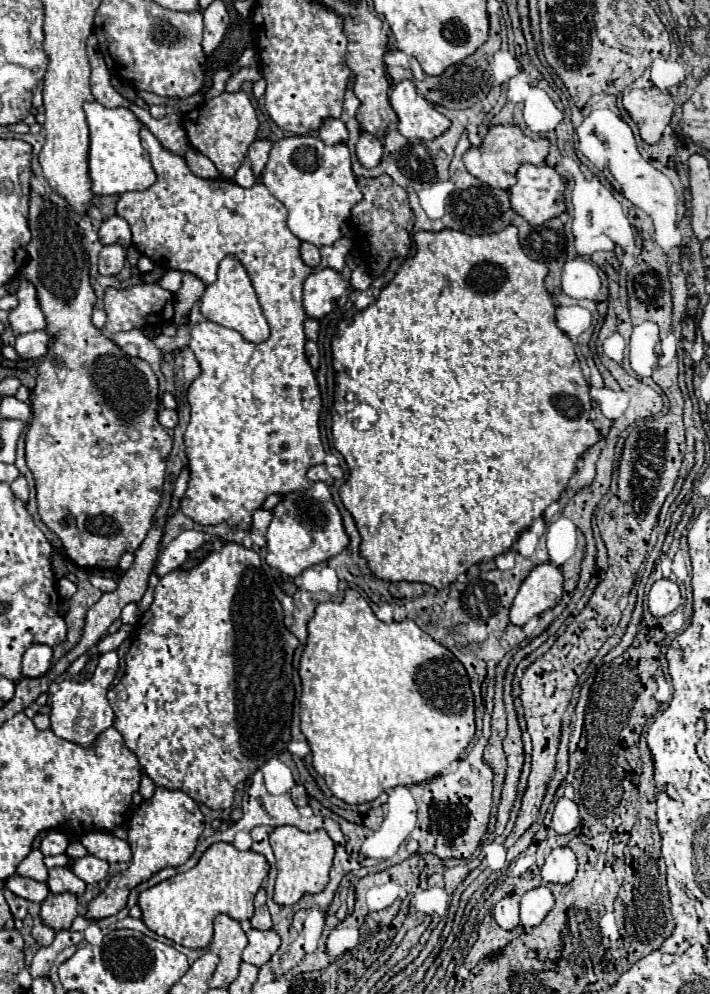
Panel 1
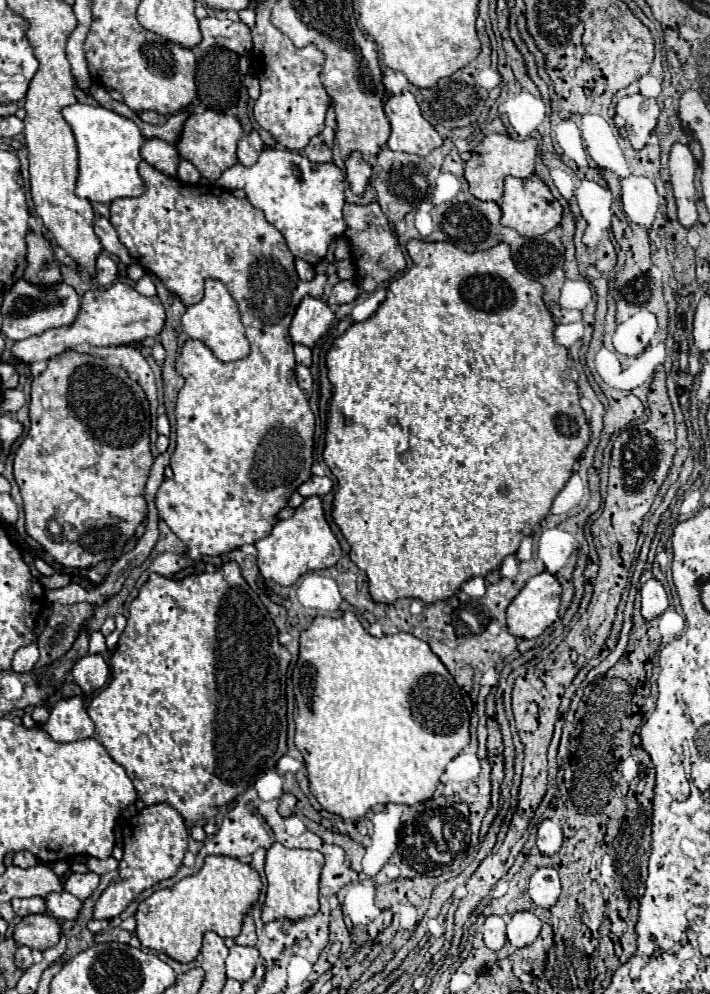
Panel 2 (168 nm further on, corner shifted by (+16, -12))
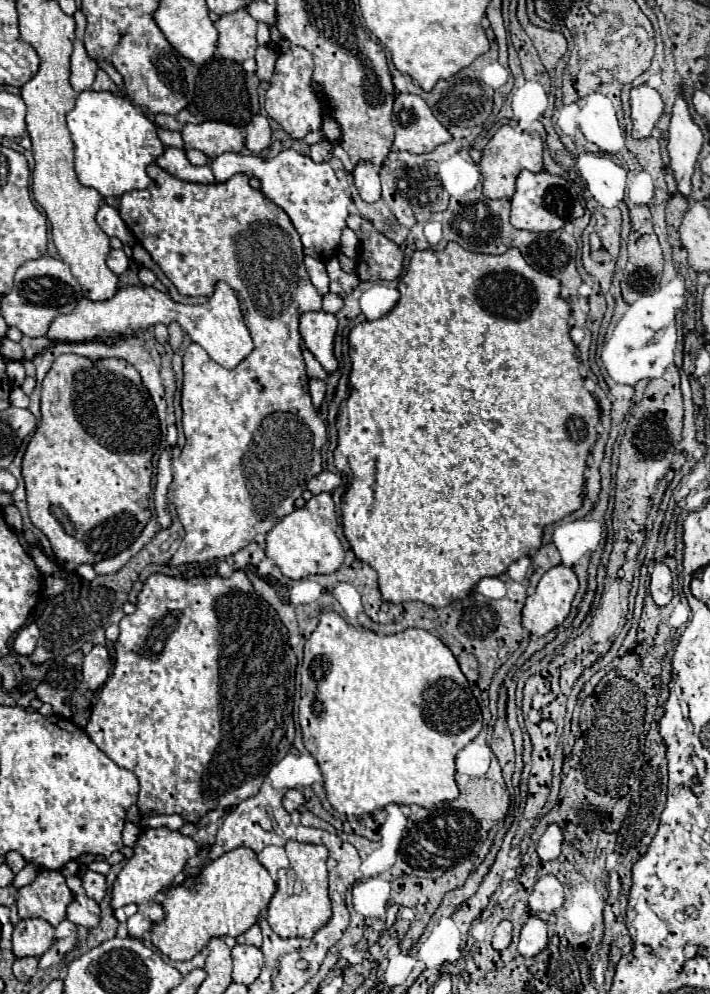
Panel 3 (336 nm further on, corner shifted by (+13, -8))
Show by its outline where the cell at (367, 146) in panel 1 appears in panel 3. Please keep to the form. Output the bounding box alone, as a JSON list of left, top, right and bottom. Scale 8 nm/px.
[353,163,381,203]

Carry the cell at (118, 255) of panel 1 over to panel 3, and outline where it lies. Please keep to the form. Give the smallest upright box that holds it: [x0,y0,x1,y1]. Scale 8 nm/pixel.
[107,249,129,275]

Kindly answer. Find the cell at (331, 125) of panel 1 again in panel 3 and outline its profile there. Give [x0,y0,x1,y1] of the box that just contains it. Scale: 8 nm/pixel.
[309,141,333,163]

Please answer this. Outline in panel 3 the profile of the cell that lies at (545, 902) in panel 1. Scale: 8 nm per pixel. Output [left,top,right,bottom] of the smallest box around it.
[519,917,547,957]

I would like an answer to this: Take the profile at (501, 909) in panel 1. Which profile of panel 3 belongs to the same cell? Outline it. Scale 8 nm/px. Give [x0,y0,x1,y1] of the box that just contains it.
[493,921,513,951]

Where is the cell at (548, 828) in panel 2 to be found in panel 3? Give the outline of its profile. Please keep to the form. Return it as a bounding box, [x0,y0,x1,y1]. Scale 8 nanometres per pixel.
[537,825,563,861]

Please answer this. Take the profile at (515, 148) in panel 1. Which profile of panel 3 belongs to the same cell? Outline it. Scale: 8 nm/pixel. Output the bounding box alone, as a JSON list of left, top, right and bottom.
[479,125,543,199]

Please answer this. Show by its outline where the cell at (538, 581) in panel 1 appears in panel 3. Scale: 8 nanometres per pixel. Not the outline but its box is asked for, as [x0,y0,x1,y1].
[523,565,579,637]

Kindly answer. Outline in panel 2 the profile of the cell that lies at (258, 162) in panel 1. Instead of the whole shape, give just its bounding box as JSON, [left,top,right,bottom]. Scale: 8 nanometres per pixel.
[238,131,264,167]

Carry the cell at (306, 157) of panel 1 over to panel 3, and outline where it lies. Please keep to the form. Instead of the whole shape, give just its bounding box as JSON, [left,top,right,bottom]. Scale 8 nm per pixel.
[211,149,353,263]

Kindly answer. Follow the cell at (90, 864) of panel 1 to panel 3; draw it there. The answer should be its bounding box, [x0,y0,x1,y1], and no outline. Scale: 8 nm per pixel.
[83,871,107,903]

